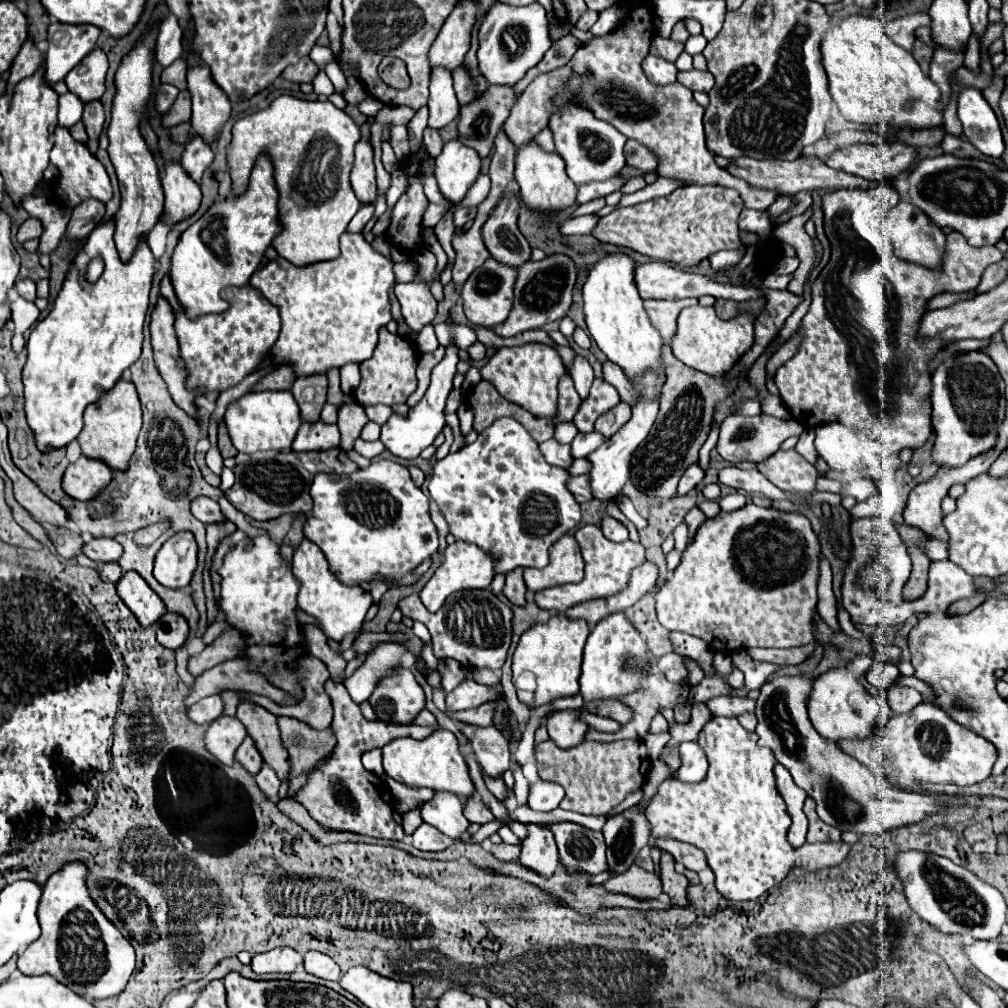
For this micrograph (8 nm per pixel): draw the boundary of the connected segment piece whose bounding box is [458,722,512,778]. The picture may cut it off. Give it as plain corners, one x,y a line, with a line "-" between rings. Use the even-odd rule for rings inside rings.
458,722
464,736
470,740
476,758
482,766
482,772
494,778
500,778
504,770
512,766
510,760
510,744
502,736
502,732
496,726
474,726

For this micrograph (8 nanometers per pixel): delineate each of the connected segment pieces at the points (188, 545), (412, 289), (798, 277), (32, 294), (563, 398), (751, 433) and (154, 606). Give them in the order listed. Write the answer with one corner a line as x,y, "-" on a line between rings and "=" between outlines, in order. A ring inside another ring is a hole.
192,532
172,536
156,554
154,578
172,590
186,588
196,570
196,552
198,546
=
414,280
406,284
396,284
394,294
400,302
404,322
412,332
420,332
422,326
430,324
436,316
436,300
424,282
=
812,206
804,212
804,214
798,214
798,216
792,216
790,220
786,220
784,224
780,224
778,228
774,228
774,234
778,236
780,242
792,246
796,250
796,256
800,258
800,266
798,270
794,272
794,278
788,286
790,292
794,294
800,294
802,296
802,286
808,278
808,272
814,264
814,246
812,246
812,238
806,234
804,230
804,224
812,218
=
16,280
16,288
18,288
18,294
28,300
28,302
34,302
36,300
36,284
32,280
=
564,374
562,380
560,380
560,396
558,396
560,412
558,412
558,418
560,420
572,420
578,406
580,406
580,396
574,388
574,382
568,374
=
732,414
728,418
724,418
722,426
720,426
720,438
718,438
718,454
736,464
736,462
742,462
742,460
750,460
750,462
760,462
768,456
772,456
780,444
790,438
790,436
798,436
800,432
804,430
804,426
796,420
790,420
790,422
784,422
784,420
778,420
774,416
738,416
738,414
=
126,572
118,584
118,596
124,600
124,604
132,610
132,614
138,618
140,626
152,626
166,614
164,602
158,598
158,594
142,580
138,572

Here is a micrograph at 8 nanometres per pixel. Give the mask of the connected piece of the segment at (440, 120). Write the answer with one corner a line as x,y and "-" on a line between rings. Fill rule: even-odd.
442,66
432,68
428,110
430,110
428,126
438,130
450,124
460,114
460,104
456,102
452,72
448,68
442,68

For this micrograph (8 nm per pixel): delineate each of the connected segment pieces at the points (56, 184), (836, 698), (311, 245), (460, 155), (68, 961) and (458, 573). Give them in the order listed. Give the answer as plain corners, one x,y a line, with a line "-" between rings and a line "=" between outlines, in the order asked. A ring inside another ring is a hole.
58,126
56,130
56,144
52,148
52,156
50,162
58,168
58,176
54,178
52,186
50,186
50,198
54,202
58,202
64,208
76,208
80,202
94,198
100,202
108,202
112,198
112,186
110,186
110,178
106,174
106,168
102,166
102,162
88,150
86,144
78,142
72,138
68,128
=
856,654
856,658
850,660
848,664
830,668
826,674
816,678
814,690
808,700
808,714
810,714
810,722
816,726
816,730
830,742
836,742
840,738
870,736
872,728
882,720
882,712
880,712
876,700
860,684
860,678
866,676
868,670
872,668
872,662
874,662
872,656
=
282,94
266,110
238,120
232,132
228,166
234,194
246,190
258,154
268,152
274,162
276,186
280,192
278,208
284,226
272,242
276,252
292,264
336,258
340,254
338,240
360,208
360,200
350,186
354,146
360,140
356,122
330,100
300,100
=
460,138
444,144
440,156
436,158
434,176
438,180
440,192
448,202
460,202
468,188
480,174
480,156
474,148
468,148
=
80,860
66,862
44,884
38,920
42,934
18,954
18,970
26,976
50,974
72,992
88,1000
112,998
124,992
136,964
134,948
104,916
88,888
88,866
=
456,540
454,544
450,544
444,552
444,562
436,568
434,576
428,580
428,584
422,588
420,598
424,602
424,606
428,606
430,612
436,612
444,600
456,592
456,590
464,590
464,588
488,588
492,578
494,578
494,568
496,568
496,560
492,554
484,552
480,546
470,544
470,542
462,542

